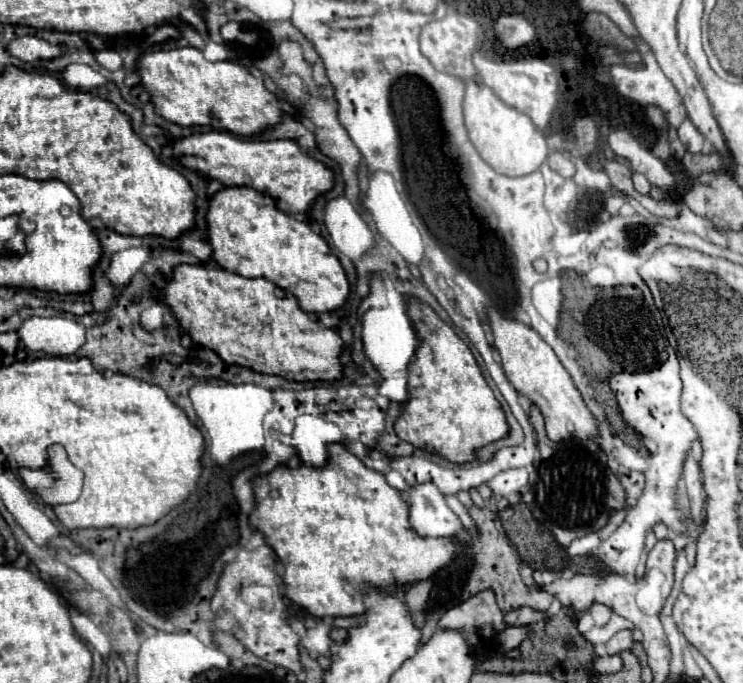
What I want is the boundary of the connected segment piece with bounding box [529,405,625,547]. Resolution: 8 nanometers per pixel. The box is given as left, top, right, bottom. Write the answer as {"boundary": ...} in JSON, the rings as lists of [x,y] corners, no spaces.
{"boundary":[[[531,405],[529,419],[537,431],[537,447],[543,457],[537,471],[537,481],[533,485],[533,515],[553,533],[561,547],[567,547],[571,541],[603,529],[609,519],[609,509],[619,511],[625,507],[625,491],[613,471],[605,465],[605,461],[601,461],[595,447],[577,439],[551,441],[545,433],[543,415],[537,405]]]}

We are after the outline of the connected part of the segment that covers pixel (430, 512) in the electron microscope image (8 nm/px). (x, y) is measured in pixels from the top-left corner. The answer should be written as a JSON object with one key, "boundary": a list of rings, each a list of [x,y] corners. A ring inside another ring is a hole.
{"boundary":[[[431,483],[413,485],[407,493],[409,523],[421,537],[453,535],[463,525],[459,517],[447,507],[443,495]]]}

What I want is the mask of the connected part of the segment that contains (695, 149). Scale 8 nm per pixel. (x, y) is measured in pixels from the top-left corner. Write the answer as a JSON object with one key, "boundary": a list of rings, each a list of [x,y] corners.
{"boundary":[[[685,119],[683,125],[679,127],[679,141],[693,155],[701,153],[701,149],[703,149],[703,135],[697,131],[697,127],[689,119]]]}

